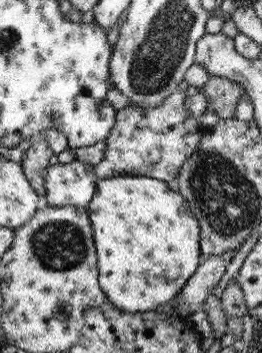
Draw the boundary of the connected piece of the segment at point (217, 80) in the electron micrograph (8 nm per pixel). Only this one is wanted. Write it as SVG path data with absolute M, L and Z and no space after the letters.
M209 75L208 82L200 90L208 102L208 112L216 113L222 121L232 119L239 99L245 94L237 82L223 76Z

